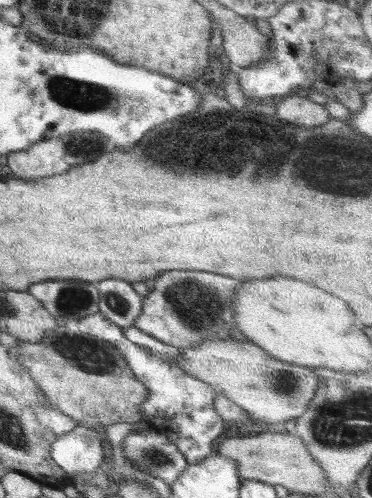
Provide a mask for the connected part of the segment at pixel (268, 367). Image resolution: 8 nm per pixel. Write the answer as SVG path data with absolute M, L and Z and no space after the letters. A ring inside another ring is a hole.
M212 340L180 351L182 356L176 360L176 365L208 383L259 422L274 422L281 426L287 420L304 414L320 384L313 367L278 360L250 341Z

